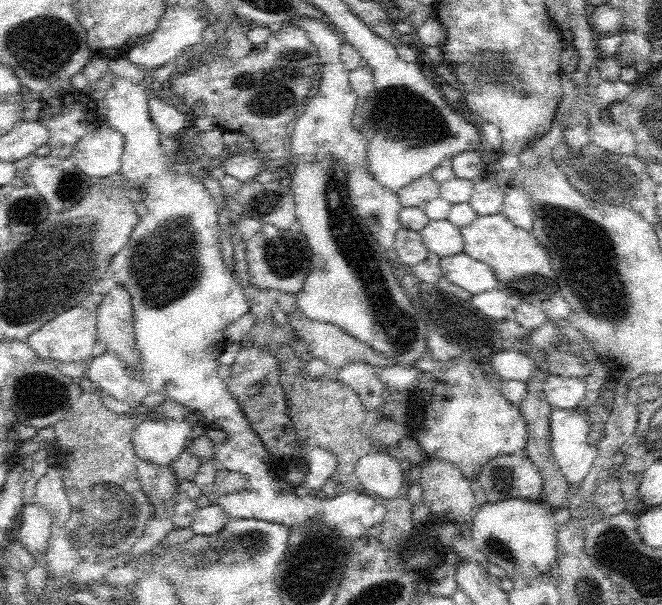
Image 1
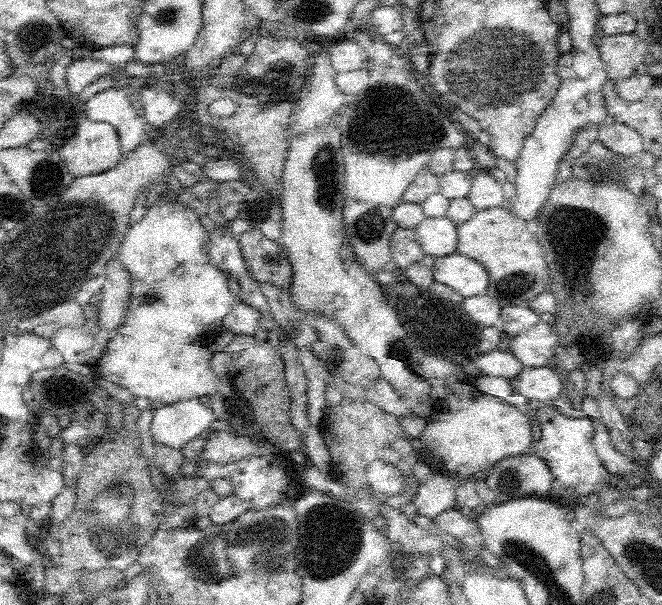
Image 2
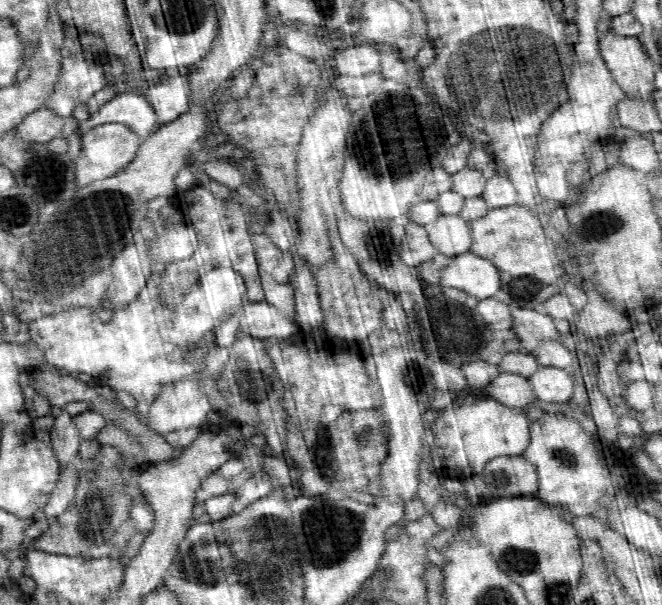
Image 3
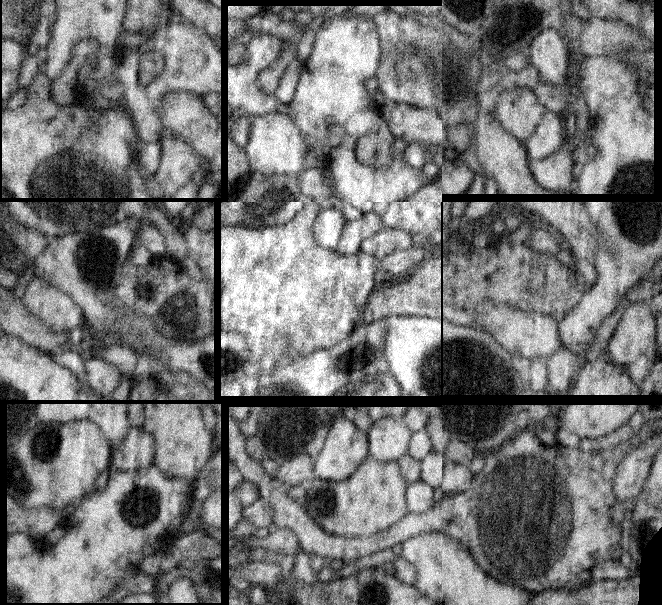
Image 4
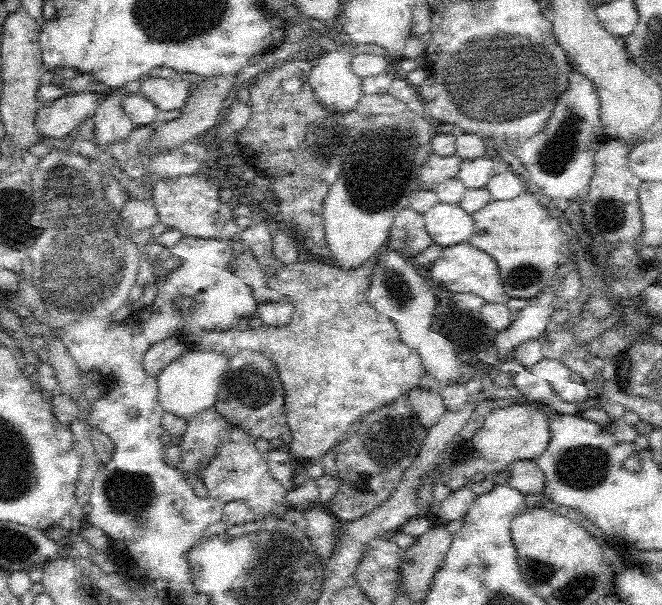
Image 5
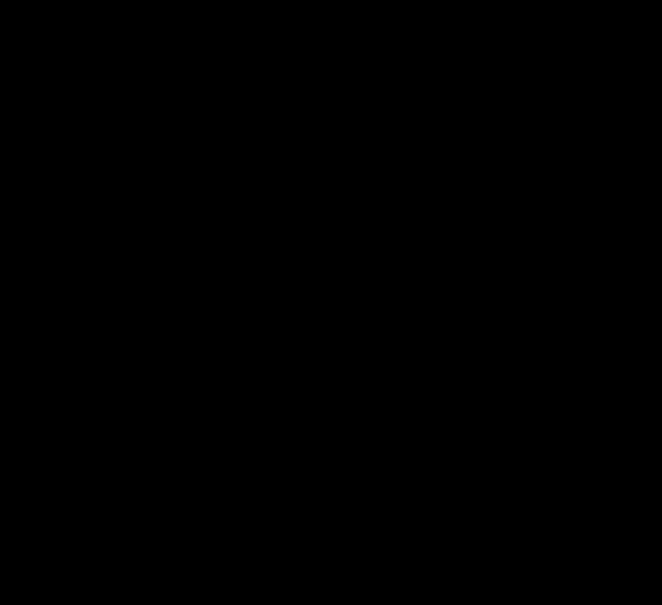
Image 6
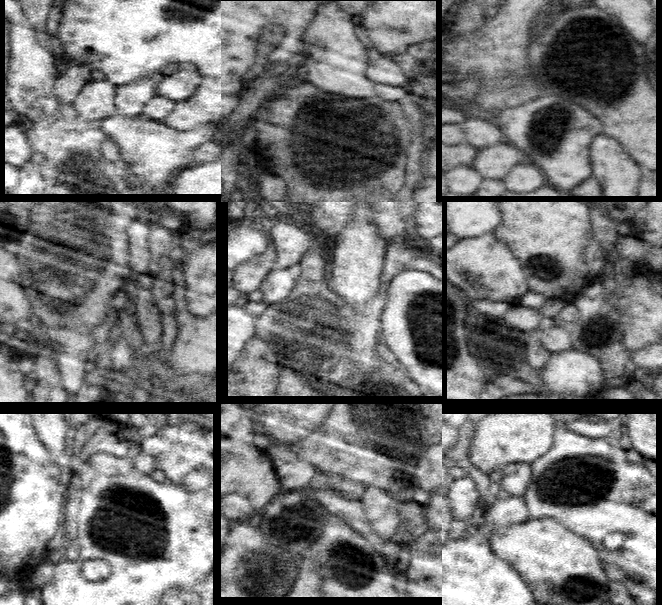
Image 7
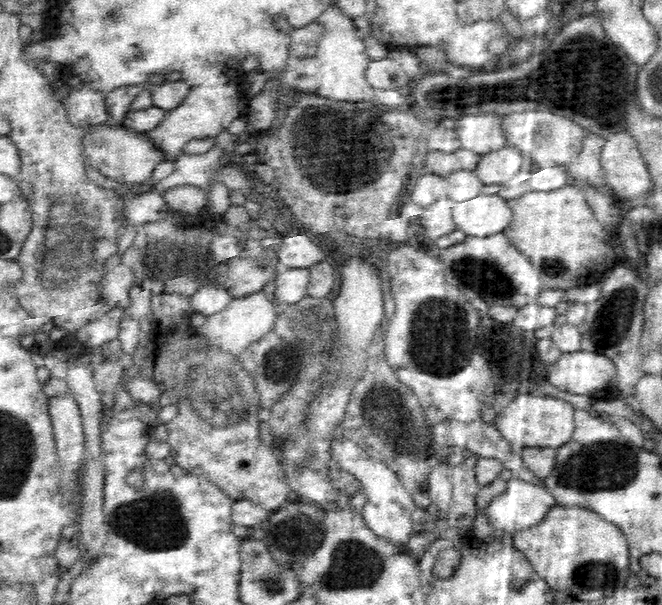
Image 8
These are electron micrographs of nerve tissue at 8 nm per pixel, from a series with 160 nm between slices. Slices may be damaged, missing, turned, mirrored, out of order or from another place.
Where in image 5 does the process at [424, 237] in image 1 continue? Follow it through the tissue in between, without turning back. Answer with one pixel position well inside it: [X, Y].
[447, 224]

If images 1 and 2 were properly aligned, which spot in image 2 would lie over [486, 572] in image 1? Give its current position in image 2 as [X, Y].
[498, 568]

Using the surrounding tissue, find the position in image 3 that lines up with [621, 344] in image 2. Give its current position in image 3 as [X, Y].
[629, 346]

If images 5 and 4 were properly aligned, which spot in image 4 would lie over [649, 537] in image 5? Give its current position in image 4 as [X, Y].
[56, 564]

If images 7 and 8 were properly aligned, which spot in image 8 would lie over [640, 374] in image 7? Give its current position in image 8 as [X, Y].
[646, 376]

